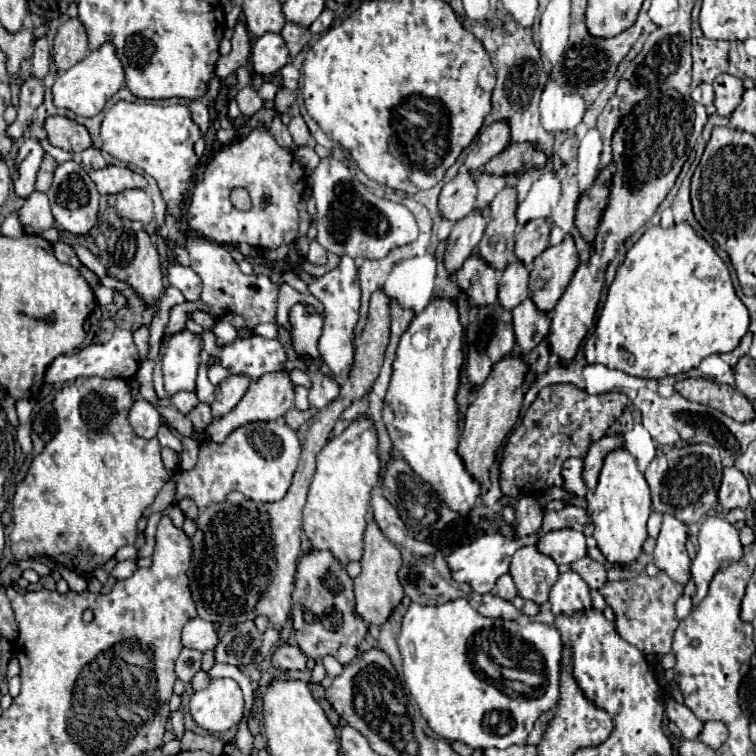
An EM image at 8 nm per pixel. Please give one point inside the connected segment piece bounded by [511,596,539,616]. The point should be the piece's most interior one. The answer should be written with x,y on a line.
525,607

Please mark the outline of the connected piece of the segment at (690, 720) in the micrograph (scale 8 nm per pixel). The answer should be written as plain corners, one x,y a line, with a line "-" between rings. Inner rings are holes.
665,696
665,714
679,726
683,740
697,740
705,722
699,720
687,706
677,704
673,698

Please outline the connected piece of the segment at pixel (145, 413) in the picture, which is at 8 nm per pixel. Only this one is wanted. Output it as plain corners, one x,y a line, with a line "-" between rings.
137,400
129,412
129,424
141,438
155,438
161,426
161,414
145,400

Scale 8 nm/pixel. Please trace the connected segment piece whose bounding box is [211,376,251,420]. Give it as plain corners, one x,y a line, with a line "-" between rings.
229,376
225,382
221,382
217,386
215,392
215,400
211,404
213,410
213,418
223,418
227,412
231,412
231,408
235,408
235,404
239,404
239,400
243,398
243,394
249,388
249,378
245,376

